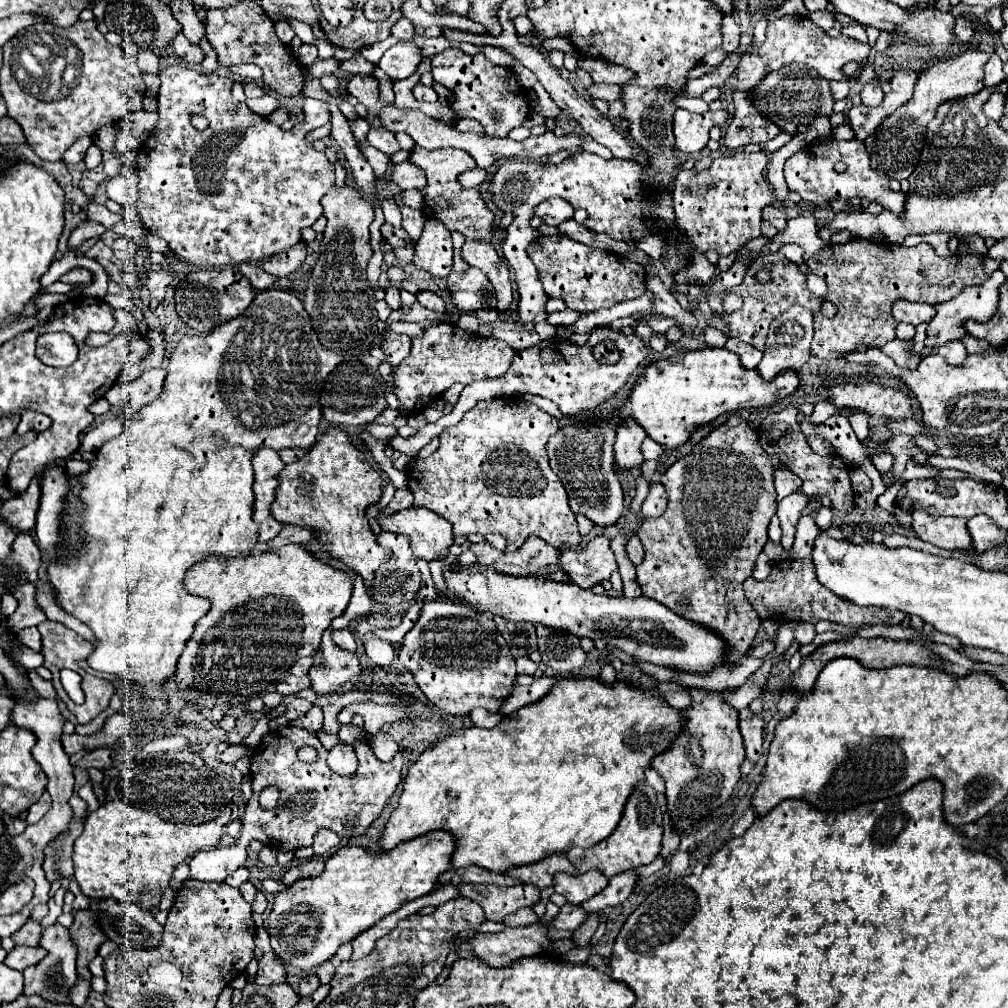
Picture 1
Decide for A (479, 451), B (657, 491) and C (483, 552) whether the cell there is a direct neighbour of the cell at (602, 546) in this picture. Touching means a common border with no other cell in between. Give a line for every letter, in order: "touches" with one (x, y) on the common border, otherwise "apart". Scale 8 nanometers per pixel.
A: touches (573, 546)
B: apart
C: touches (561, 566)

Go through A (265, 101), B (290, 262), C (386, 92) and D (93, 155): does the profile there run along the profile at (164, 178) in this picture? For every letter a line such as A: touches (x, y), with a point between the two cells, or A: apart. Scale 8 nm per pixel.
A: touches (253, 111)
B: touches (279, 252)
C: apart
D: apart

